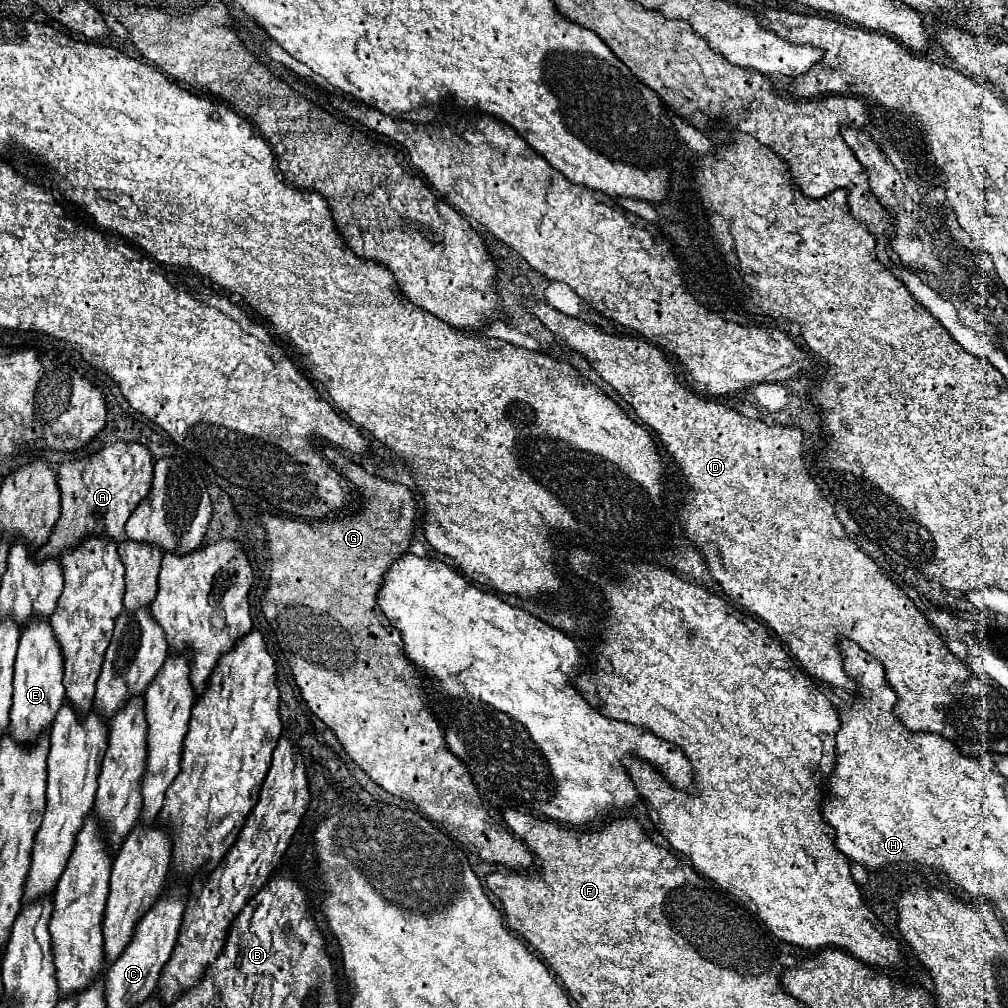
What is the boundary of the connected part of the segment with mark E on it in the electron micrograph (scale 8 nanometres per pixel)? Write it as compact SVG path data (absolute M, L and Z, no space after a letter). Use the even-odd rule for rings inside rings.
M38 617L28 619L28 623L22 627L14 667L14 705L10 711L10 723L12 723L10 733L16 741L32 743L42 729L52 725L52 719L64 701L62 677L64 677L64 659L52 625Z

